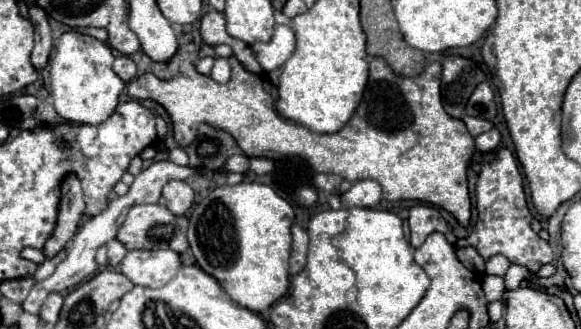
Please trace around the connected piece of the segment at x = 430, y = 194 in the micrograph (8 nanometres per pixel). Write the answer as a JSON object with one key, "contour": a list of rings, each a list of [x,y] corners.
{"contour":[[[234,56],[230,64],[232,78],[226,84],[218,84],[196,70],[192,76],[180,72],[172,80],[142,74],[128,82],[128,94],[130,98],[150,98],[162,104],[176,128],[176,144],[182,148],[196,140],[198,126],[206,122],[230,132],[250,158],[300,154],[316,172],[332,172],[350,182],[372,178],[382,186],[385,200],[414,200],[443,208],[468,228],[472,204],[466,170],[474,154],[474,138],[462,120],[450,118],[442,108],[440,62],[428,64],[420,76],[402,78],[382,58],[370,58],[370,80],[364,98],[350,122],[334,134],[316,134],[282,118],[276,112],[270,84],[260,74],[244,70]]]}

